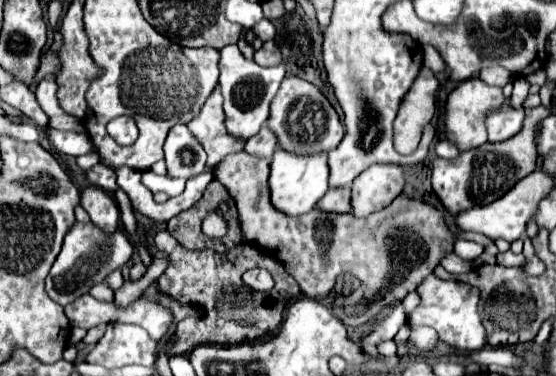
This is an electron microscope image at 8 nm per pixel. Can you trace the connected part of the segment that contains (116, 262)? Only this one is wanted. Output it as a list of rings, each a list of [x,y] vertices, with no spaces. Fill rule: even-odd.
[[[74,221],[70,231],[64,235],[62,251],[56,259],[56,263],[50,269],[50,275],[46,279],[46,293],[60,305],[68,305],[80,295],[88,293],[94,281],[104,281],[108,273],[124,267],[134,255],[134,245],[130,243],[126,231],[114,231],[104,233],[100,227],[96,227],[92,221]],[[110,245],[110,255],[108,255]]]

